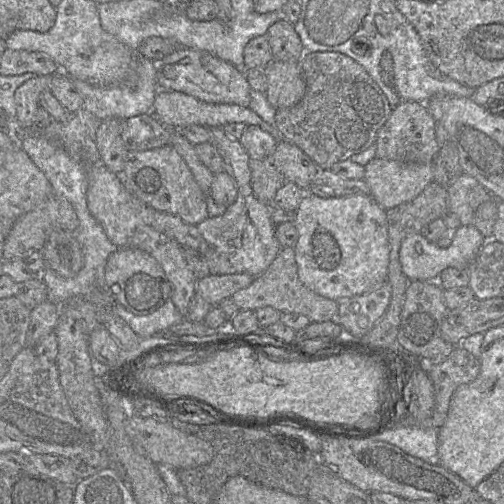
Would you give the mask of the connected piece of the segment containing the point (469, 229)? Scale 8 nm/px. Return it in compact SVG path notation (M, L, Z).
M472 224L461 225L452 232L452 242L447 248L440 248L437 243L428 240L422 233L409 235L403 240L400 248L402 270L410 281L437 281L446 268L467 268L486 241Z

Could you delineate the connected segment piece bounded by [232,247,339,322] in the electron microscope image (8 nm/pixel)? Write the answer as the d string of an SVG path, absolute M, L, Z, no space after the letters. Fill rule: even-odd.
M282 247L267 270L255 277L248 287L235 292L232 295L232 299L239 310L256 311L259 308L272 307L280 312L303 314L311 322L335 320L339 310L339 302L337 300L315 293L300 280L293 247Z

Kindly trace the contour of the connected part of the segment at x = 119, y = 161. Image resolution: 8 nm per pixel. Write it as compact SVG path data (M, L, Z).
M120 118L102 120L96 132L96 145L100 161L116 175L122 174L129 152L121 137L123 121Z

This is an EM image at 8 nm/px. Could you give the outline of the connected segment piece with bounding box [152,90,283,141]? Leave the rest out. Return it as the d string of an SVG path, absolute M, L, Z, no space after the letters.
M159 90L156 94L152 114L165 126L182 131L191 125L199 125L208 128L223 127L230 123L244 123L259 126L262 130L271 134L278 141L283 140L280 132L262 120L257 113L249 107L242 107L237 104L214 104L201 101L191 95L179 91Z

